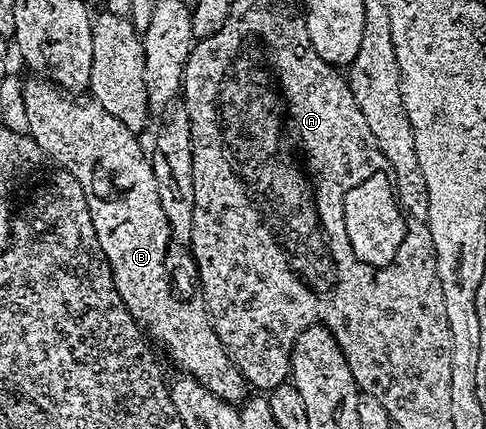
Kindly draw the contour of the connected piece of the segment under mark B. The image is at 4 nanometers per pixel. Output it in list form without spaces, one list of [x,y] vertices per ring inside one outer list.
[[[28,78],[23,81],[24,89],[22,90],[22,103],[26,108],[26,126],[28,127],[27,135],[39,146],[41,153],[45,157],[49,156],[53,160],[57,169],[74,174],[74,178],[78,178],[78,182],[82,186],[82,194],[86,194],[86,206],[90,206],[90,218],[94,222],[94,234],[98,238],[98,246],[102,250],[102,254],[106,258],[106,262],[112,271],[114,278],[114,286],[118,290],[118,294],[122,298],[122,302],[126,306],[128,313],[136,320],[141,329],[146,333],[147,339],[153,345],[160,344],[160,348],[180,367],[179,371],[186,376],[192,376],[206,390],[210,390],[218,398],[222,398],[227,404],[239,405],[241,401],[249,395],[250,385],[244,379],[243,374],[238,370],[238,366],[234,366],[234,362],[230,358],[230,354],[226,354],[226,350],[222,346],[222,342],[218,342],[218,334],[214,334],[212,323],[208,317],[208,309],[204,307],[203,299],[196,300],[179,300],[176,292],[172,289],[172,280],[168,277],[168,264],[170,265],[170,245],[173,243],[172,231],[166,222],[166,214],[162,211],[162,202],[158,202],[158,182],[154,182],[154,170],[152,169],[152,161],[149,153],[144,152],[144,148],[139,144],[137,133],[131,132],[126,126],[122,126],[122,122],[118,122],[118,118],[114,118],[114,114],[110,114],[103,108],[97,100],[91,98],[77,98],[75,95],[69,94],[56,87],[51,80],[43,78]]]

